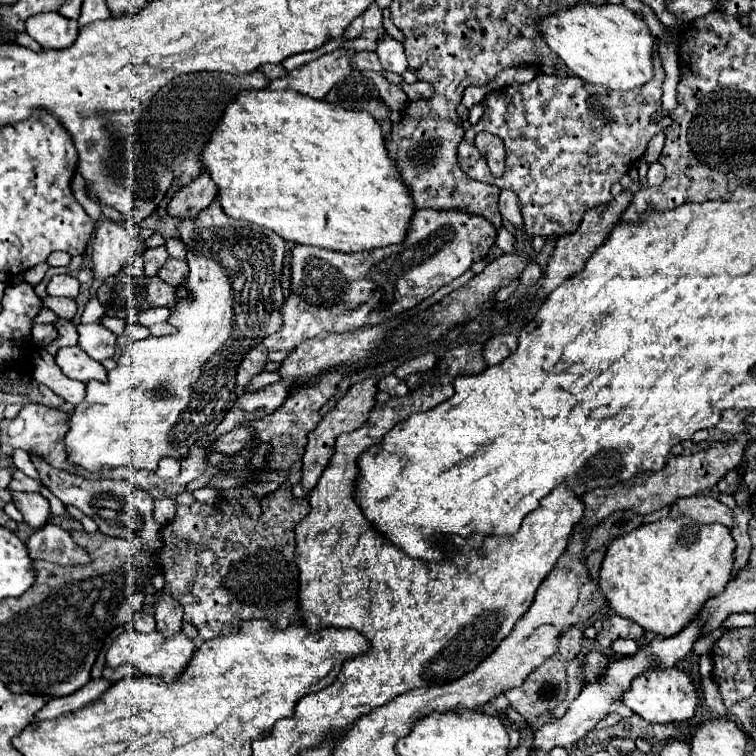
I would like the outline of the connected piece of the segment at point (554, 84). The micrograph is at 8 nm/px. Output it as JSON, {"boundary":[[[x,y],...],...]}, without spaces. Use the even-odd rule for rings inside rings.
{"boundary":[[[654,50],[654,76],[650,82],[636,90],[620,92],[604,86],[592,86],[576,76],[546,76],[538,74],[528,84],[510,84],[484,98],[486,112],[476,124],[478,132],[486,130],[504,140],[506,146],[506,170],[496,178],[498,188],[510,188],[518,200],[524,216],[524,226],[530,236],[564,236],[572,234],[582,216],[600,204],[612,200],[610,188],[618,182],[634,162],[638,162],[648,142],[668,126],[666,118],[654,118],[654,112],[662,108],[662,82],[664,68],[660,54]],[[542,218],[550,218],[554,224],[542,224]]]}

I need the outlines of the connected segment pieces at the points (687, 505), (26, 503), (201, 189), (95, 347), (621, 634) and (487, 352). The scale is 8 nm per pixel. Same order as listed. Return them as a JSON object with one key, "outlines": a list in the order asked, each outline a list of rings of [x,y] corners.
{"outlines":[[[[690,496],[690,498],[680,498],[674,506],[672,506],[672,512],[670,516],[676,518],[678,514],[686,514],[690,518],[694,518],[696,522],[702,522],[702,524],[714,524],[714,522],[720,522],[728,528],[734,526],[734,512],[724,506],[720,500],[712,498],[712,496]]],[[[12,492],[12,502],[14,506],[22,512],[24,522],[32,528],[42,528],[50,520],[50,506],[48,500],[40,494],[34,492]]],[[[202,172],[194,182],[180,188],[170,204],[168,204],[168,216],[178,220],[192,220],[198,216],[200,210],[204,210],[208,204],[212,204],[218,196],[216,184],[210,180],[206,172]]],[[[100,322],[78,326],[78,346],[94,360],[104,360],[114,356],[116,334],[104,328]]],[[[608,616],[604,622],[602,622],[602,630],[596,634],[596,642],[604,648],[608,648],[612,644],[612,640],[616,638],[632,638],[632,640],[640,640],[644,636],[644,628],[638,626],[636,622],[630,622],[622,616]]],[[[498,334],[498,336],[492,336],[490,340],[486,340],[484,344],[484,360],[488,366],[492,364],[498,364],[502,362],[506,356],[510,356],[514,350],[516,350],[516,334]]]]}

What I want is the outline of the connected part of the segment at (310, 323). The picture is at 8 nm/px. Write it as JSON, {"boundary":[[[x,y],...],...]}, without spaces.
{"boundary":[[[416,210],[404,242],[396,246],[384,246],[380,250],[364,250],[360,254],[336,254],[336,250],[320,250],[316,246],[294,246],[292,256],[292,286],[284,306],[280,308],[284,318],[284,328],[272,338],[264,338],[268,350],[294,350],[308,338],[320,332],[346,332],[364,324],[378,324],[392,314],[410,310],[422,300],[430,298],[436,290],[450,284],[454,278],[462,276],[476,260],[484,258],[494,244],[496,228],[488,224],[482,216],[466,214],[462,210]]]}

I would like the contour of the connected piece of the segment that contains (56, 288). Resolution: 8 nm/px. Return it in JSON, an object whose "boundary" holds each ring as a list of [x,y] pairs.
{"boundary":[[[60,274],[60,276],[52,276],[52,280],[48,282],[48,294],[50,296],[66,296],[66,298],[76,298],[78,296],[78,280],[70,274]]]}

